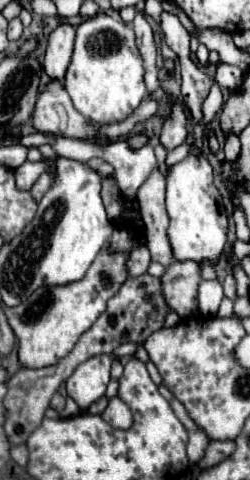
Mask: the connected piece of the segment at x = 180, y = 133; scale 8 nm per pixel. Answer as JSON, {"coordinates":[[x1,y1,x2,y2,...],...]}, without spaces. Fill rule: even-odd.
{"coordinates":[[171,100,171,114,167,116,165,124,163,124,163,132,161,132,161,144,167,150,173,150,175,146,183,144,189,132,189,124,187,124,187,114,185,114,185,106,177,100]]}

